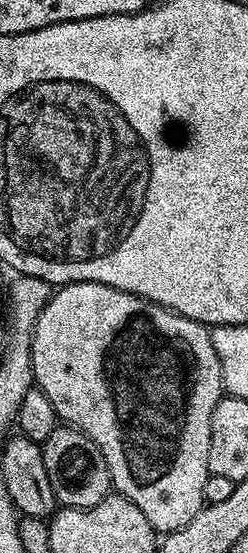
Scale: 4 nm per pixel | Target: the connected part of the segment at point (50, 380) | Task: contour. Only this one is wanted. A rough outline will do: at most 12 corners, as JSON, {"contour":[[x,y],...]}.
{"contour":[[101,283],[32,378],[158,533],[205,506],[209,328]]}

